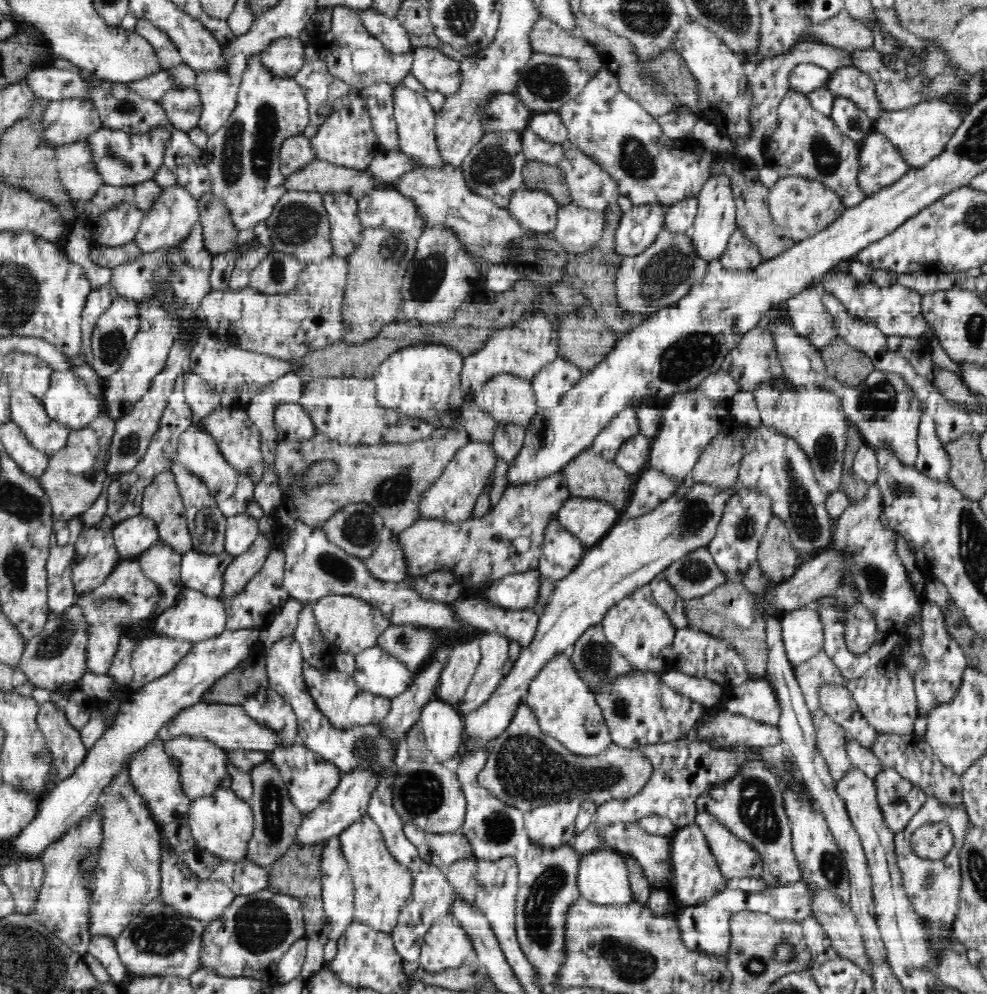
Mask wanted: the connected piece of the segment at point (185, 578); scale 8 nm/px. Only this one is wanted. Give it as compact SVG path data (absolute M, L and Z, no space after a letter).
M194 550L185 552L180 560L180 582L184 588L218 599L222 594L224 570L232 561L233 556L226 552L210 555Z

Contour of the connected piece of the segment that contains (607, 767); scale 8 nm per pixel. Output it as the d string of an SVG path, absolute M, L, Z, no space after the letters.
M525 698L518 702L508 728L489 745L489 755L477 781L504 804L522 811L574 799L580 802L590 799L598 807L612 799L625 802L644 788L654 772L654 767L640 751L614 742L596 756L576 756L554 737L541 731L537 716Z

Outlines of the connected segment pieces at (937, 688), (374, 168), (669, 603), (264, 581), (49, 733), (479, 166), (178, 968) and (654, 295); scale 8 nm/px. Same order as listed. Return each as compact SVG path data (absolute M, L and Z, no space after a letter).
M924 602L921 606L922 652L925 655L925 667L913 676L915 693L917 694L917 712L927 718L929 710L940 703L947 703L962 682L962 674L967 667L964 650L953 640L946 629L944 613L936 603Z
M386 151L375 157L375 160L367 169L382 184L387 187L393 185L395 181L402 176L404 172L410 172L417 169L414 160L408 159L402 154L402 151Z
M661 577L657 578L656 581L649 582L649 587L656 604L666 612L674 628L688 627L688 619L684 612L684 600L674 591L674 587Z
M282 550L269 552L260 571L246 583L246 586L237 594L226 597L223 601L227 614L226 629L238 630L260 625L262 629L280 614L282 606L289 598L289 592L284 588L285 556Z
M46 701L38 708L36 724L42 736L46 739L46 747L52 753L57 780L73 775L76 767L85 759L87 748L78 731L68 722L65 712L59 709L53 701Z
M488 131L472 147L460 168L470 191L492 200L499 207L507 208L514 191L524 187L522 174L527 162L520 132Z
M159 895L126 925L115 938L114 944L122 964L136 977L173 975L189 978L203 968L201 952L204 950L204 940L201 938L206 926L208 924L180 914L167 906Z
M696 195L674 203L665 210L665 226L656 240L636 256L623 257L613 288L618 305L624 310L647 317L677 303L689 293L690 287L704 280L709 263L696 255L691 240L696 213Z

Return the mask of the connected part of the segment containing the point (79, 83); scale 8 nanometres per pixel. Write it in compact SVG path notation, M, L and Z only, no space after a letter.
M39 65L25 76L24 80L34 96L51 101L74 97L89 99L87 78L73 69L56 69L52 65Z

